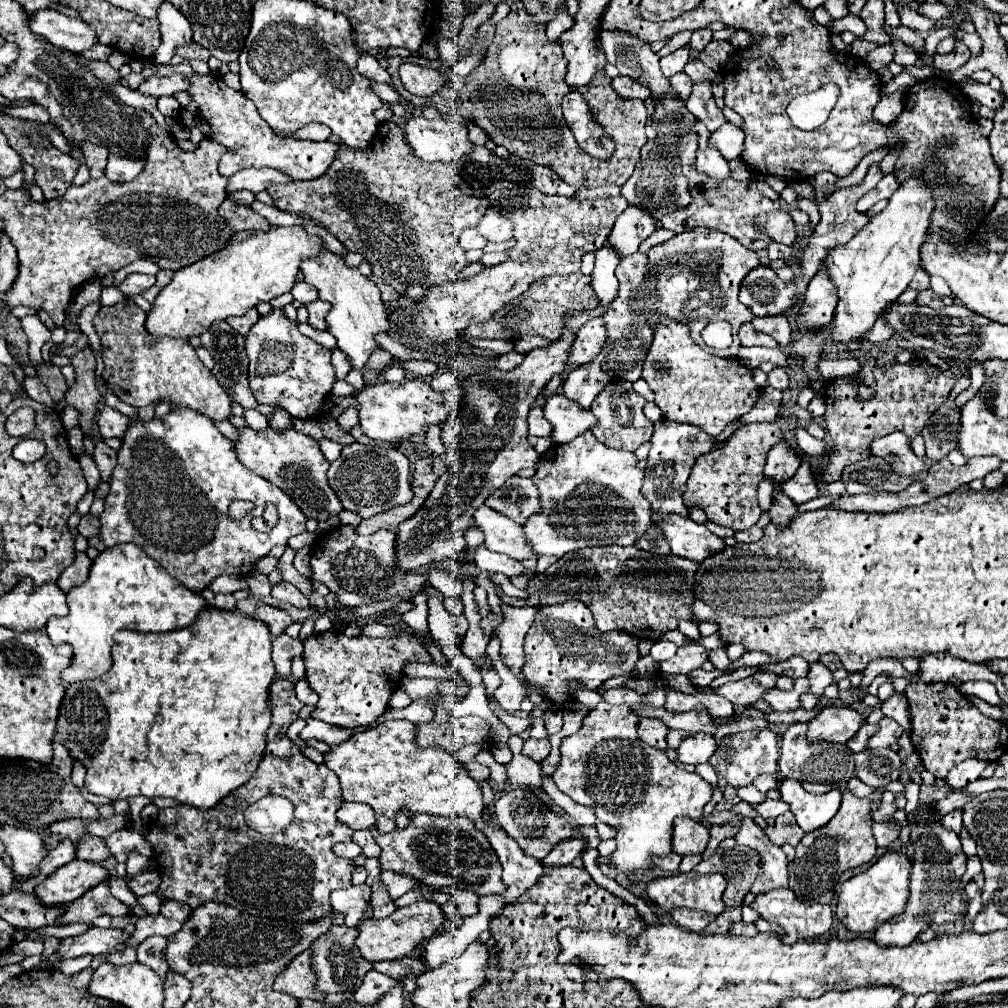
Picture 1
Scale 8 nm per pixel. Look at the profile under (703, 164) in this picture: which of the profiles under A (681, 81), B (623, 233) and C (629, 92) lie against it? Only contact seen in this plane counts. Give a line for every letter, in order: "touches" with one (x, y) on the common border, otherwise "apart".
A: apart
B: apart
C: apart

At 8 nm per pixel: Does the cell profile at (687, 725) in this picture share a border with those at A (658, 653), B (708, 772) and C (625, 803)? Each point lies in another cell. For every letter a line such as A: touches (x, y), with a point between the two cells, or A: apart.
A: apart
B: apart
C: touches (636, 712)

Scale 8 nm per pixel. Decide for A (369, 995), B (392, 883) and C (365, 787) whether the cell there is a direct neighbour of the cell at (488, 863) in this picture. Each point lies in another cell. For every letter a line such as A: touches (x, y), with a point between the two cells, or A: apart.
A: apart
B: touches (402, 873)
C: touches (442, 817)

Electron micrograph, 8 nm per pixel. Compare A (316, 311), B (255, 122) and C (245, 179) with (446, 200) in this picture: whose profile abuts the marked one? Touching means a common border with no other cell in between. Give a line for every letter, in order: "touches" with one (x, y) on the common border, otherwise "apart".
A: apart
B: touches (319, 175)
C: touches (276, 184)

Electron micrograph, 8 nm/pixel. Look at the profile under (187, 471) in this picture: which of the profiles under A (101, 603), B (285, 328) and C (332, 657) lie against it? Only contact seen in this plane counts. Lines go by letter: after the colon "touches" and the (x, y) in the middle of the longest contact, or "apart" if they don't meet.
A: touches (158, 563)
B: apart
C: apart

